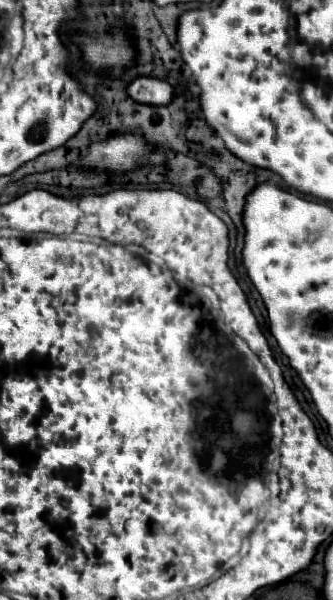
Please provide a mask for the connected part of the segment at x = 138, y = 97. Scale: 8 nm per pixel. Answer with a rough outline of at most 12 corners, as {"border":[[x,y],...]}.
{"border":[[137,77],[127,95],[143,105],[163,107],[175,89],[157,77]]}

